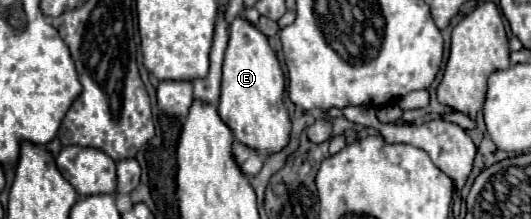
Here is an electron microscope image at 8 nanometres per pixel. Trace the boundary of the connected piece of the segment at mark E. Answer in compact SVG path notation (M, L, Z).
M236 17L236 21L230 25L222 93L218 103L220 119L230 127L236 141L260 155L274 155L288 145L292 125L284 107L284 89L286 79L276 53L268 45L268 39L252 23Z

